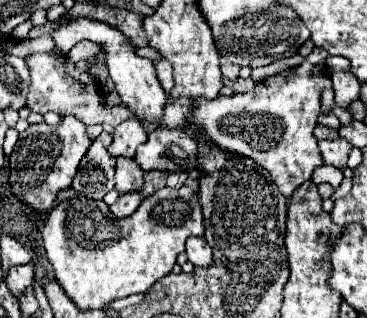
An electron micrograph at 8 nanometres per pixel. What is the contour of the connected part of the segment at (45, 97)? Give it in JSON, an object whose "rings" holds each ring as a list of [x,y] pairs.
{"rings":[[[55,48],[49,54],[33,54],[25,58],[29,72],[31,72],[31,88],[27,94],[27,108],[31,112],[57,112],[61,116],[75,116],[79,118],[85,126],[89,124],[107,124],[111,128],[119,126],[121,122],[131,118],[131,112],[125,104],[117,104],[117,106],[109,106],[105,104],[99,84],[93,76],[89,76],[89,72],[81,72],[75,68],[75,62],[71,62],[67,58],[65,52],[61,52],[59,48]]]}

